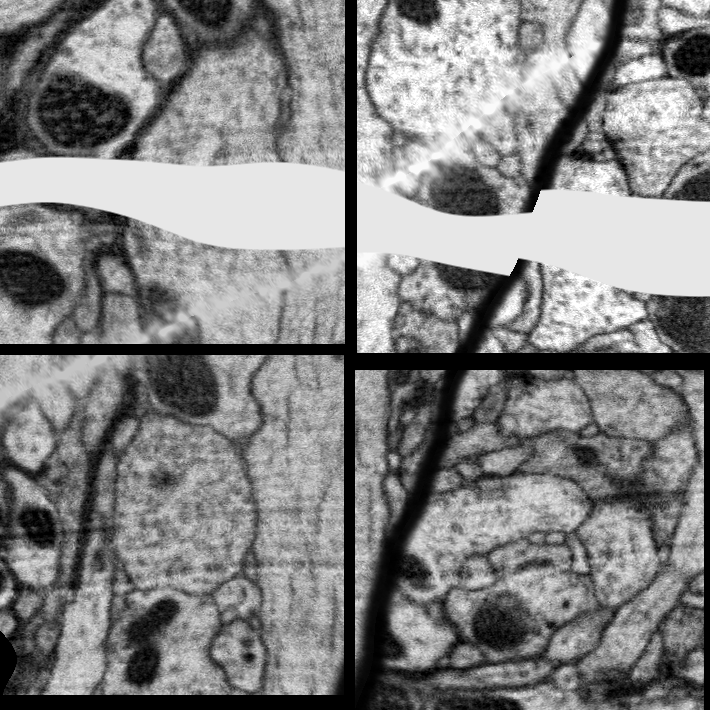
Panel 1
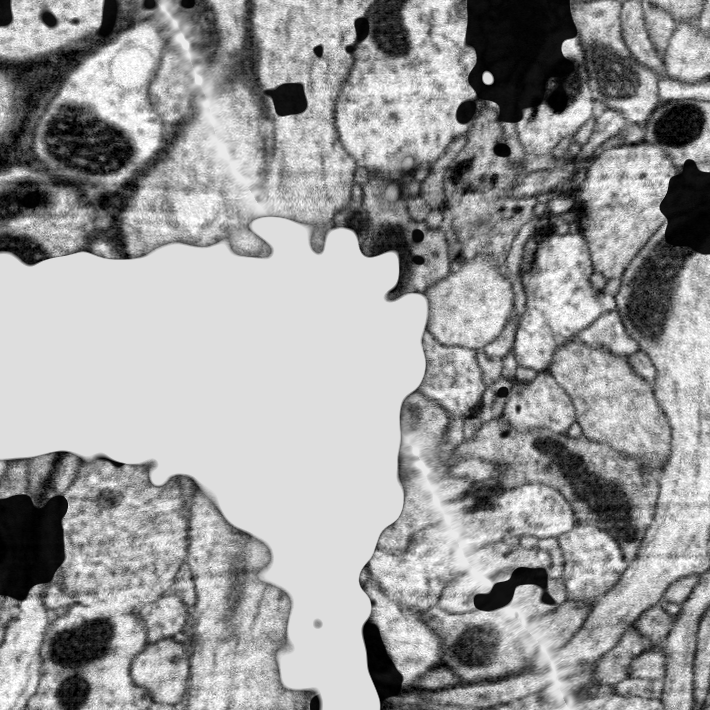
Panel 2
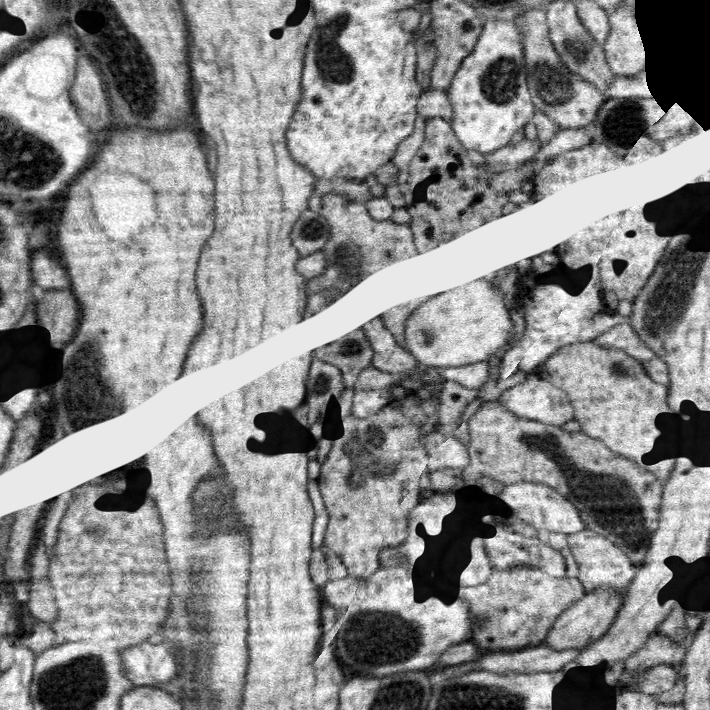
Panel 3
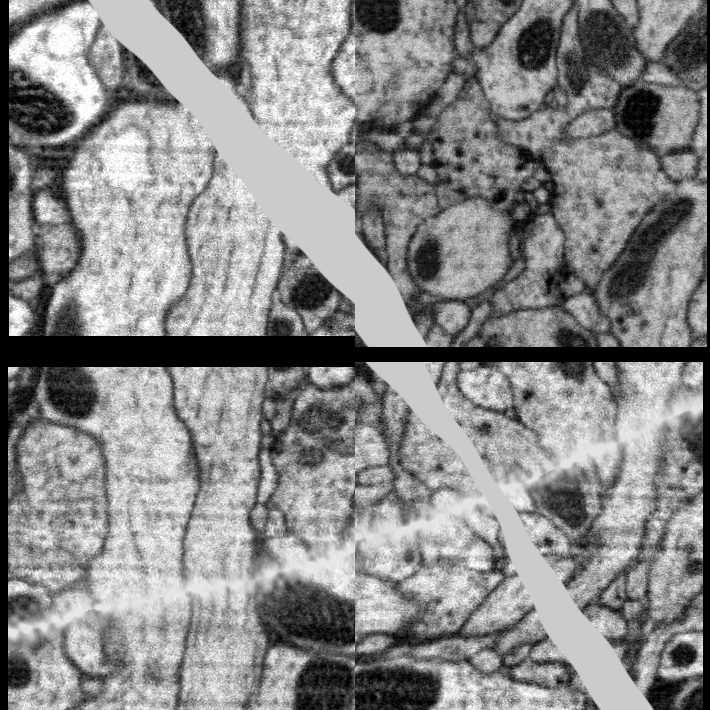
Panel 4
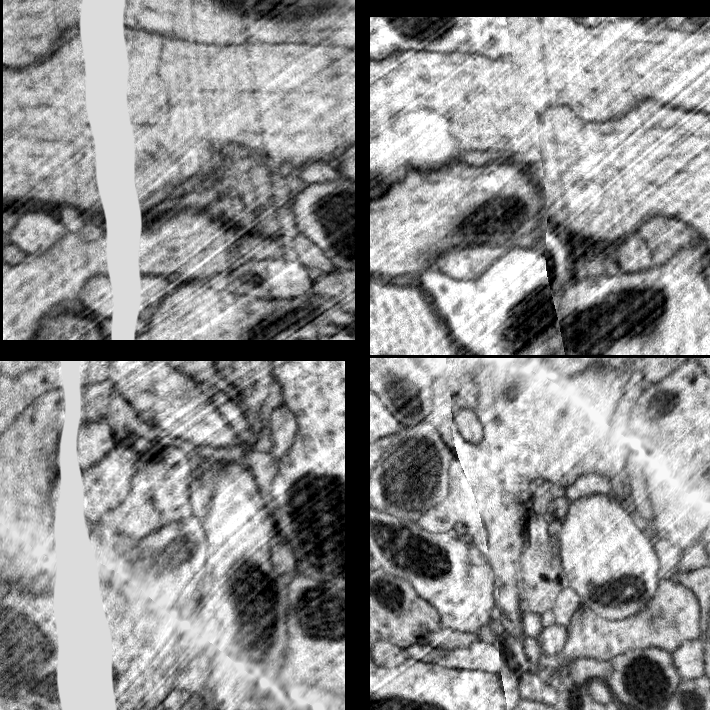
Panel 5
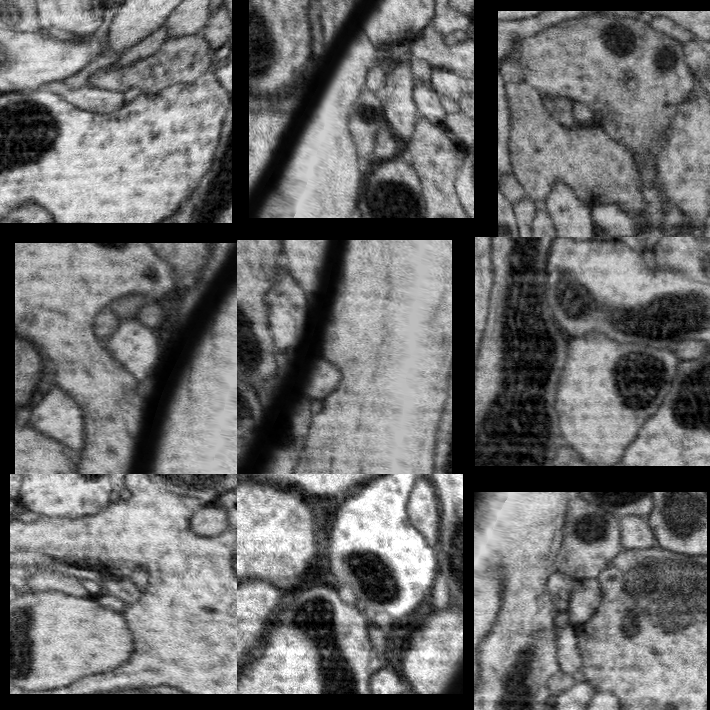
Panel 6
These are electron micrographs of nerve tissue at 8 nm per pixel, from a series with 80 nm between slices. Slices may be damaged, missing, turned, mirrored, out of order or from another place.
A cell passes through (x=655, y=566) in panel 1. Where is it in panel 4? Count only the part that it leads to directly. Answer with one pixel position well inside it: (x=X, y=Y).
(x=543, y=537)

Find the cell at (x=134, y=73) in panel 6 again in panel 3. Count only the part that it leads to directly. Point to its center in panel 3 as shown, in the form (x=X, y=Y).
(x=661, y=649)

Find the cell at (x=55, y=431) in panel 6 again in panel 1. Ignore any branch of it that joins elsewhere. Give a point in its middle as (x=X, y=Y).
(x=29, y=444)

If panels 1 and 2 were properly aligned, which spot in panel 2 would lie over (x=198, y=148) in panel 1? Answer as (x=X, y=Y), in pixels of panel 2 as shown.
(x=194, y=201)

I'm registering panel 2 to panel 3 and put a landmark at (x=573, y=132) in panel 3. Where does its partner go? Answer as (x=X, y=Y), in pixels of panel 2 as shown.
(x=628, y=130)

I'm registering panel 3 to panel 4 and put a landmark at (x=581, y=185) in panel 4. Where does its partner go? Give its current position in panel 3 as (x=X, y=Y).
(x=588, y=239)

